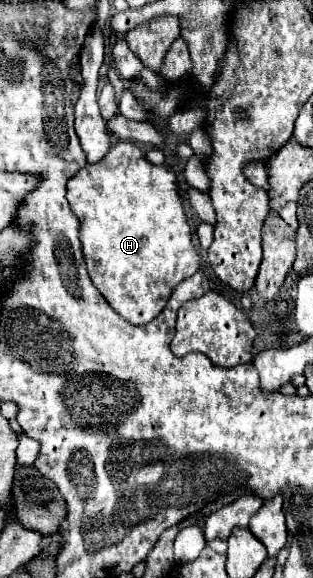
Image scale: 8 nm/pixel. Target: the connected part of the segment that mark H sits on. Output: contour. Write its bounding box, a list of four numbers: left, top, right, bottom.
[66,141,200,325]

